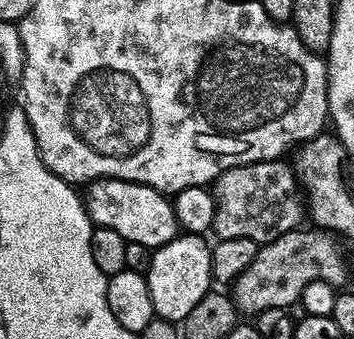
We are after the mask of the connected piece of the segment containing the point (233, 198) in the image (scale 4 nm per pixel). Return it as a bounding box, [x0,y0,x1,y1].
[210,160,306,246]

